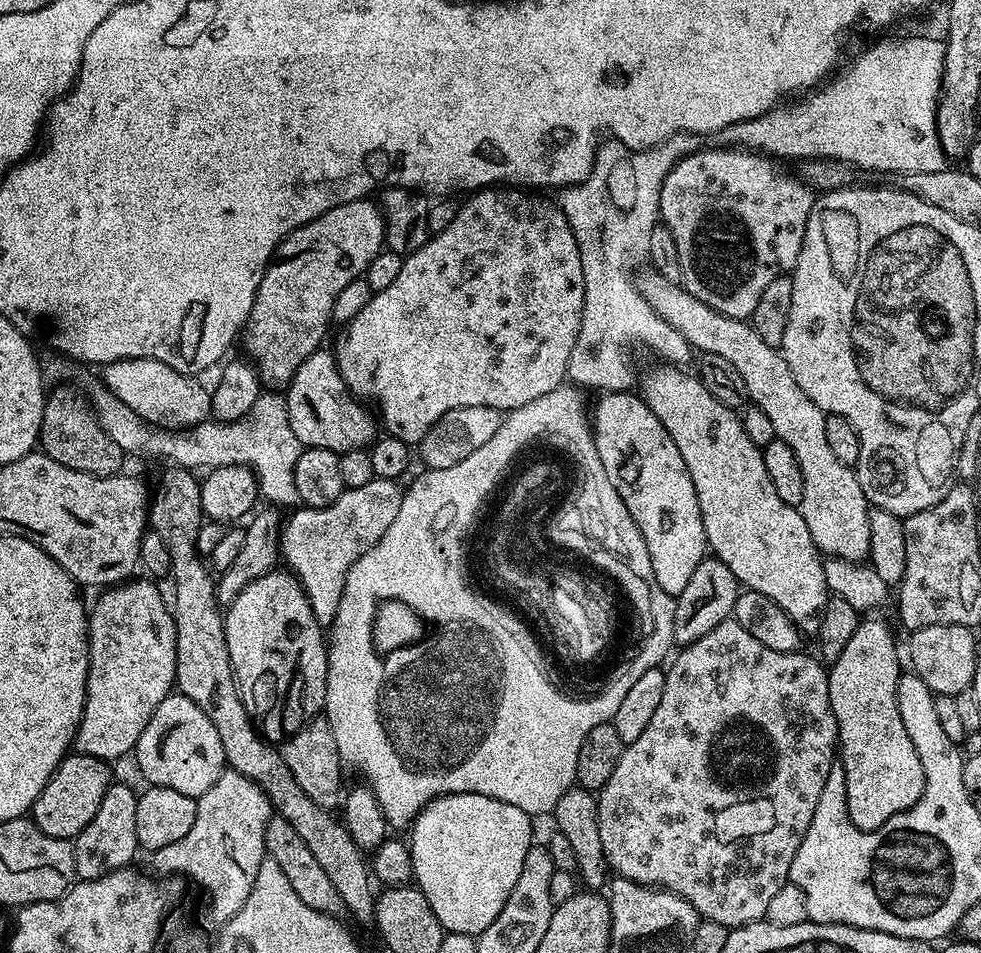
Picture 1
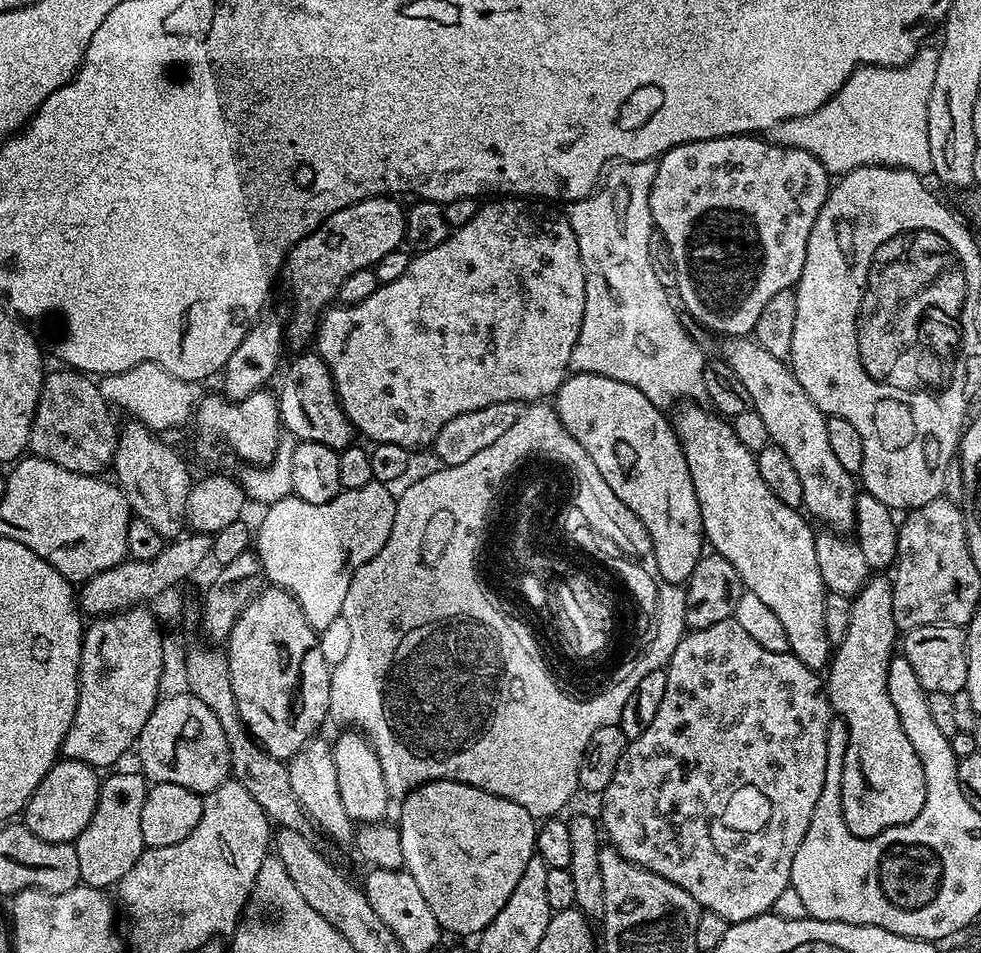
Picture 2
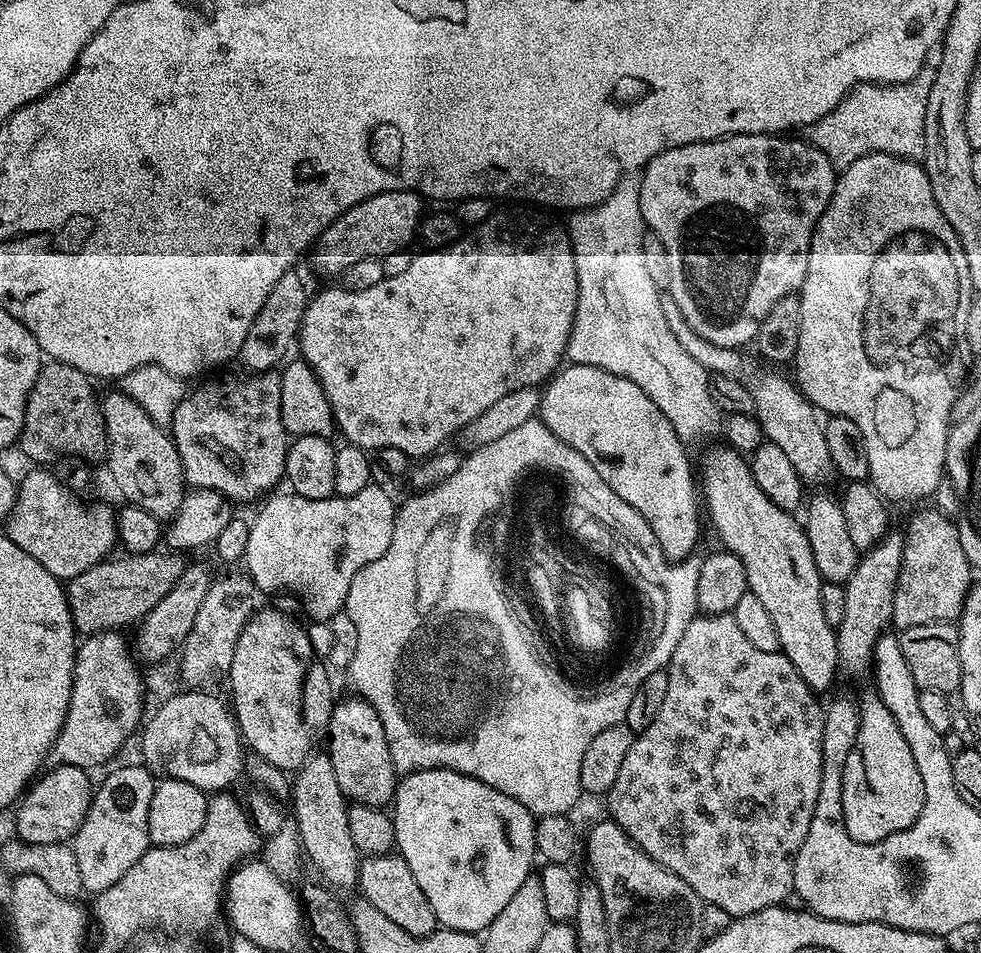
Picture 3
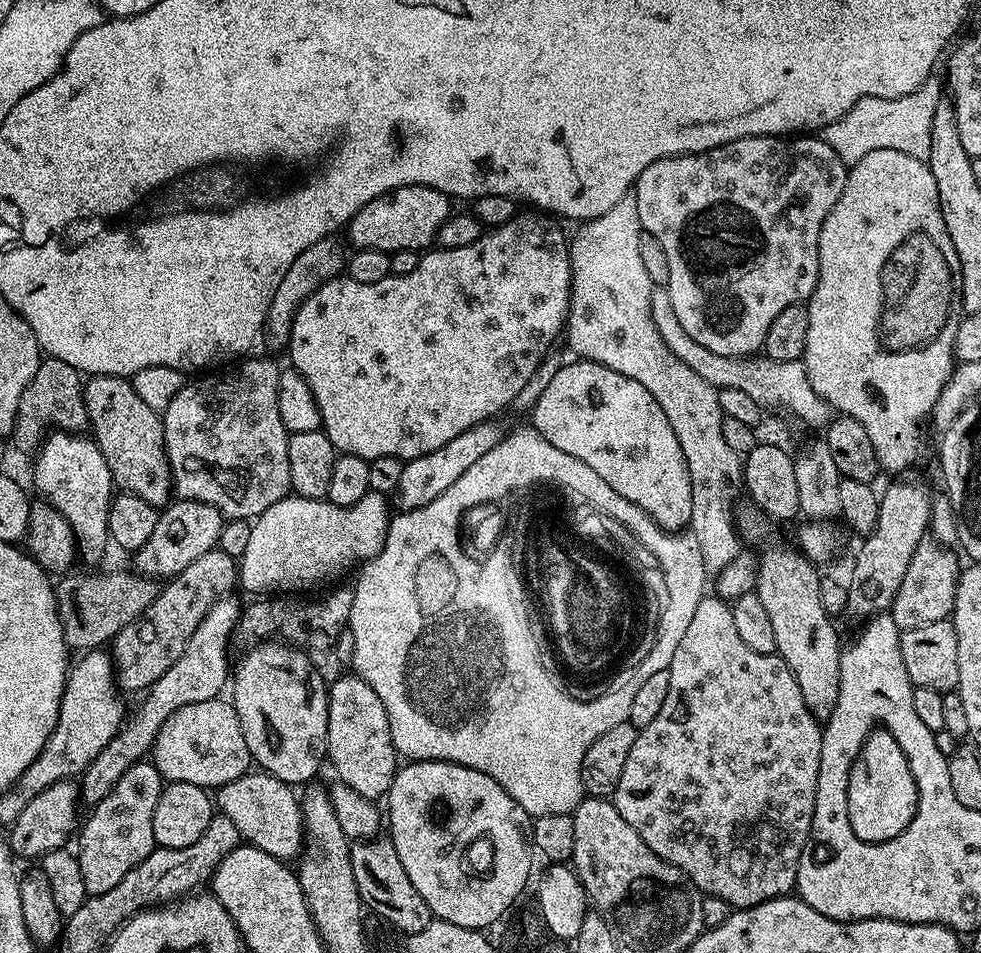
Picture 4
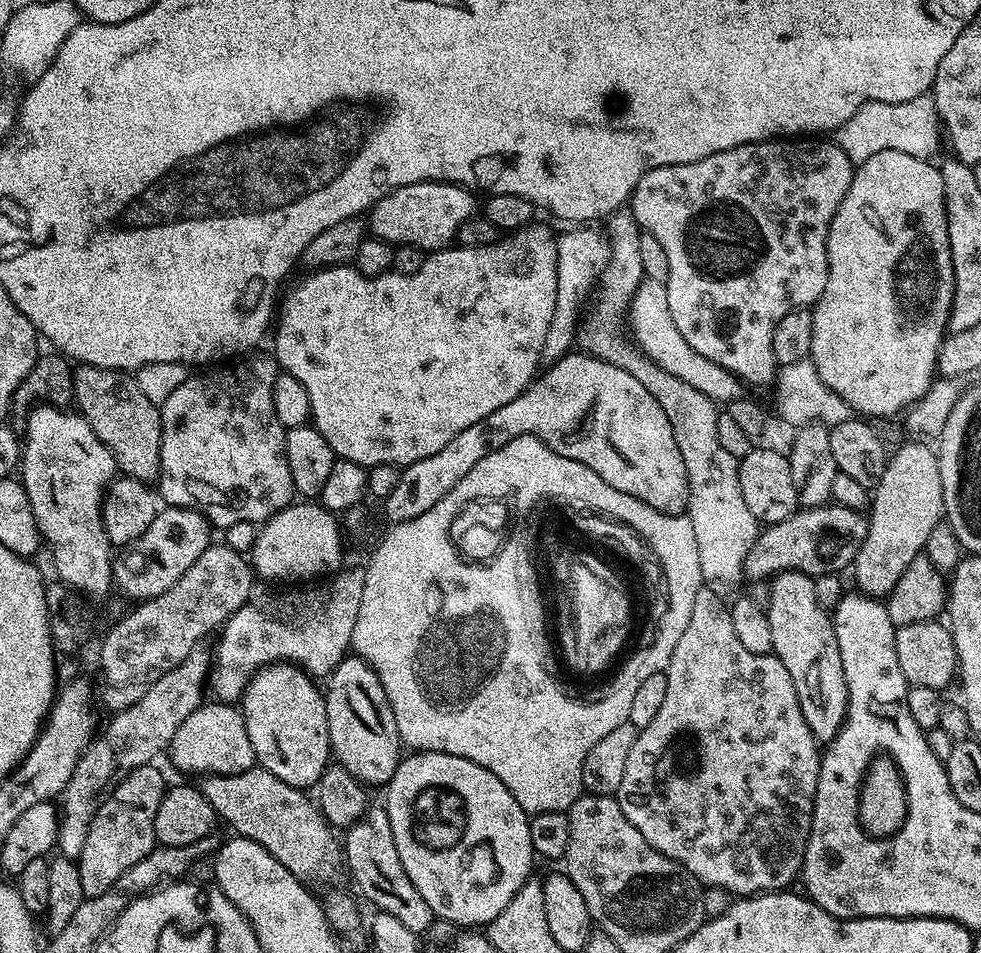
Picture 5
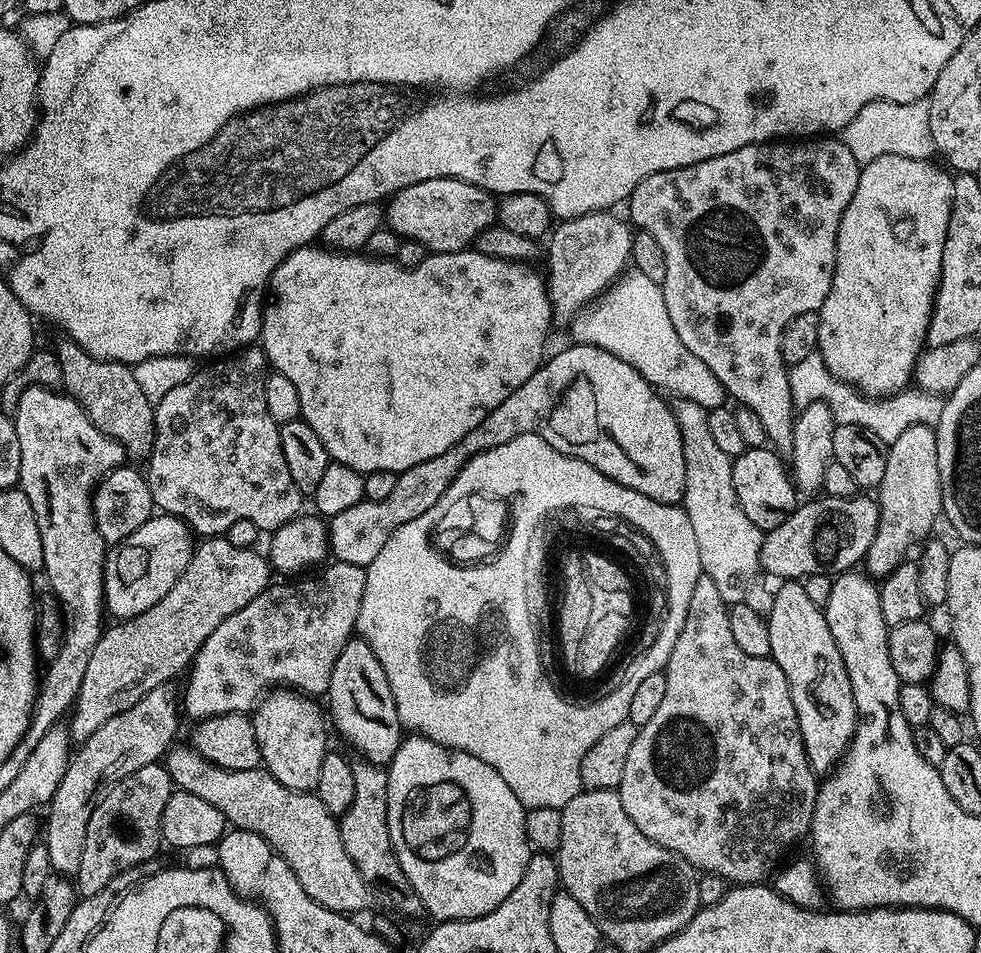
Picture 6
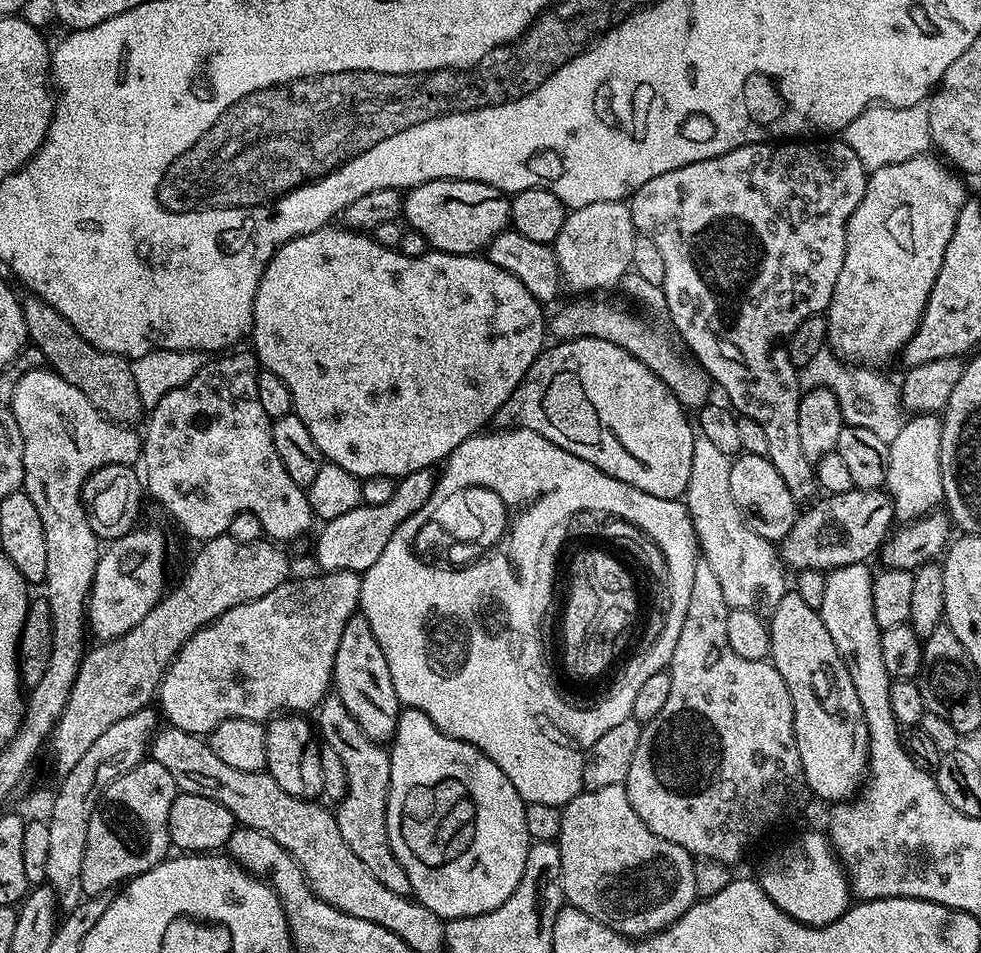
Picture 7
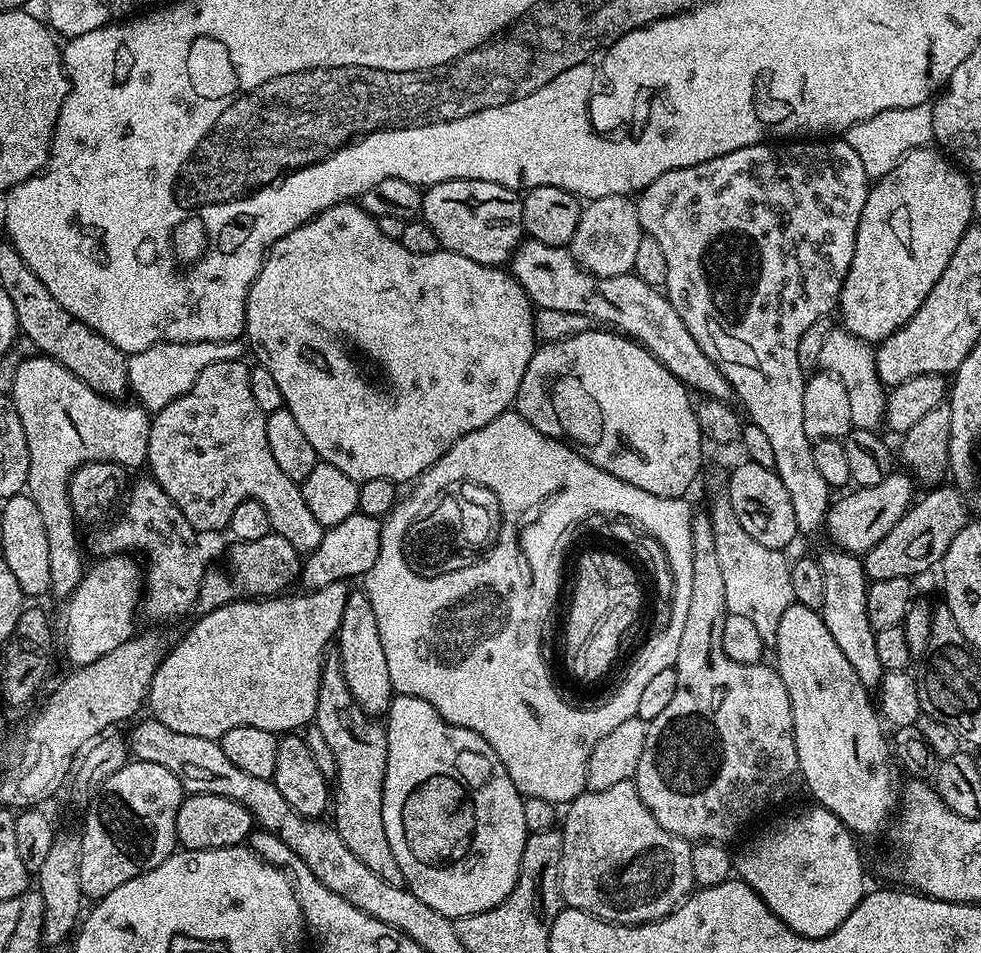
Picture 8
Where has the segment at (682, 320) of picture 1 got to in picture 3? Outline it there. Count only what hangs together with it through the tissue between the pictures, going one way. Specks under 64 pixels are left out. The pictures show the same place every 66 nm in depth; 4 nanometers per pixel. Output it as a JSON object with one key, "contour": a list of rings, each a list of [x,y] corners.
{"contour":[[[784,376],[762,377],[754,384],[752,397],[756,403],[754,416],[760,421],[767,443],[782,446],[782,451],[790,457],[801,480],[811,482],[815,476],[824,476],[833,471],[830,450],[826,450],[826,434],[821,417],[789,377],[788,380]]]}

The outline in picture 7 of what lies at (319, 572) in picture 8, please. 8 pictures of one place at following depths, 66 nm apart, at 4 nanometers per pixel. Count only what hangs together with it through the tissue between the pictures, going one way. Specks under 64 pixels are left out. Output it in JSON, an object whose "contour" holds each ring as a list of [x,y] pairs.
{"contour":[[[423,468],[409,476],[399,477],[394,498],[389,498],[383,506],[370,506],[361,502],[354,510],[342,514],[333,520],[323,521],[320,537],[316,540],[316,564],[320,572],[350,570],[363,573],[378,562],[390,534],[406,518],[423,513],[432,500],[432,491],[436,485],[437,473],[431,468]]]}

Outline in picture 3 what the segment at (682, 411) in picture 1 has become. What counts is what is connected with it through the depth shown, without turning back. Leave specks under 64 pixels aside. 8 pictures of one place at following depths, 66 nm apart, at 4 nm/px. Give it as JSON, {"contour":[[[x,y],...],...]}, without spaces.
{"contour":[[[729,446],[712,449],[704,458],[704,466],[699,467],[699,479],[702,481],[702,504],[706,516],[712,519],[712,528],[727,551],[733,552],[746,566],[746,582],[748,590],[766,606],[766,614],[774,622],[774,630],[778,630],[780,651],[790,662],[794,662],[794,670],[802,674],[802,680],[812,691],[823,694],[838,677],[838,646],[836,630],[826,622],[826,614],[822,614],[822,598],[820,597],[820,571],[814,562],[814,550],[810,550],[808,536],[804,532],[803,523],[791,512],[774,506],[762,494],[758,482],[754,482],[752,465],[735,449]]]}

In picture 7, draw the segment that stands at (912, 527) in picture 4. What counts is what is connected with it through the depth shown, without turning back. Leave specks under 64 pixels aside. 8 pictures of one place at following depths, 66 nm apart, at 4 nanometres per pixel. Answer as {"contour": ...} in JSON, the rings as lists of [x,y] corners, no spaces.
{"contour":[[[912,414],[905,419],[902,430],[888,444],[888,469],[886,470],[886,491],[892,499],[892,514],[897,521],[907,522],[928,515],[943,501],[942,490],[942,426],[943,419],[936,414]]]}

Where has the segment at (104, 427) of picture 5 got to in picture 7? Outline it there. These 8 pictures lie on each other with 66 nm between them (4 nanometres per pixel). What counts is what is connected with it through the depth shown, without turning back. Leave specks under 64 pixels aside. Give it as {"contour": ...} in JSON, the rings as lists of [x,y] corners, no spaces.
{"contour":[[[28,294],[23,297],[22,303],[31,347],[42,350],[47,367],[66,378],[70,386],[78,386],[78,390],[94,402],[98,411],[115,424],[132,426],[140,415],[145,415],[144,403],[142,398],[138,398],[138,386],[134,383],[134,370],[125,357],[86,342],[86,338],[82,338],[82,334],[78,334],[78,330],[74,330],[74,326],[45,300]]]}

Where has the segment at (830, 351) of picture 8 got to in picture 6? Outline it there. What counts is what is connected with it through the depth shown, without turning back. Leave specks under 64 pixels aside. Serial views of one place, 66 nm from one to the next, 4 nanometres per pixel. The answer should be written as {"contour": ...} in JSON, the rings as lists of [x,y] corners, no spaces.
{"contour":[[[819,351],[810,353],[803,362],[791,365],[788,369],[788,381],[790,382],[790,394],[793,405],[797,409],[810,406],[810,402],[826,402],[834,414],[837,424],[849,424],[850,426],[862,426],[878,438],[882,438],[884,445],[890,445],[896,441],[902,430],[910,430],[910,426],[919,424],[935,425],[942,418],[944,400],[931,392],[922,392],[912,386],[894,396],[865,396],[852,384],[847,384],[838,379],[826,366]]]}

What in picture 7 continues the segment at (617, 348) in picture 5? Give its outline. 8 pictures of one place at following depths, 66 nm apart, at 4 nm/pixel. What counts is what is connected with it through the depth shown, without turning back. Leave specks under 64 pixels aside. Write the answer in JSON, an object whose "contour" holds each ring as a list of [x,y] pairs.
{"contour":[[[697,435],[694,442],[694,462],[690,462],[690,482],[686,493],[688,513],[694,522],[696,543],[700,545],[702,559],[710,562],[718,583],[722,585],[722,598],[726,598],[729,609],[750,608],[755,609],[760,596],[769,600],[769,605],[775,606],[784,597],[785,565],[780,559],[778,548],[773,541],[762,538],[762,534],[754,534],[750,526],[742,518],[738,506],[734,506],[734,498],[730,494],[730,466],[732,460],[726,453],[722,453],[709,441],[708,438]]]}

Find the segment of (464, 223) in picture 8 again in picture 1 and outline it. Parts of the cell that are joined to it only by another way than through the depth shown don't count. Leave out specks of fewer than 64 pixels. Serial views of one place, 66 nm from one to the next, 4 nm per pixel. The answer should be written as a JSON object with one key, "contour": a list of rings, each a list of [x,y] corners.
{"contour":[[[368,198],[334,206],[326,210],[326,214],[306,222],[281,240],[275,259],[269,264],[258,286],[254,306],[242,333],[242,344],[244,340],[244,348],[248,351],[247,359],[255,364],[261,385],[268,387],[269,384],[272,390],[287,389],[298,366],[302,366],[302,362],[306,362],[306,358],[310,358],[310,354],[314,354],[325,343],[328,324],[333,323],[334,298],[342,294],[347,284],[361,279],[370,262],[374,262],[376,255],[385,251],[385,248],[384,213]]]}

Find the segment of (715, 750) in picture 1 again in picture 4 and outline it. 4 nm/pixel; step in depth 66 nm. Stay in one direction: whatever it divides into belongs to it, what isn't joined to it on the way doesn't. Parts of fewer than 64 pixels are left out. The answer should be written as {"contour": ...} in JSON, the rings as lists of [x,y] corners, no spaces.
{"contour":[[[705,594],[702,602],[698,602],[690,627],[678,641],[678,650],[674,650],[674,662],[670,662],[668,673],[670,690],[666,694],[666,702],[654,722],[637,731],[636,741],[622,770],[622,778],[618,778],[618,786],[610,797],[612,803],[618,814],[622,814],[622,818],[626,818],[634,830],[638,830],[638,838],[642,838],[642,842],[646,842],[646,846],[650,846],[658,858],[678,866],[678,870],[682,870],[682,874],[686,874],[686,878],[690,878],[690,882],[694,882],[704,896],[726,898],[733,909],[739,910],[789,895],[795,889],[798,862],[812,829],[814,790],[818,790],[818,758],[822,758],[821,721],[810,714],[790,666],[786,666],[781,656],[758,654],[758,650],[750,650],[734,626],[731,603],[715,594]]]}

